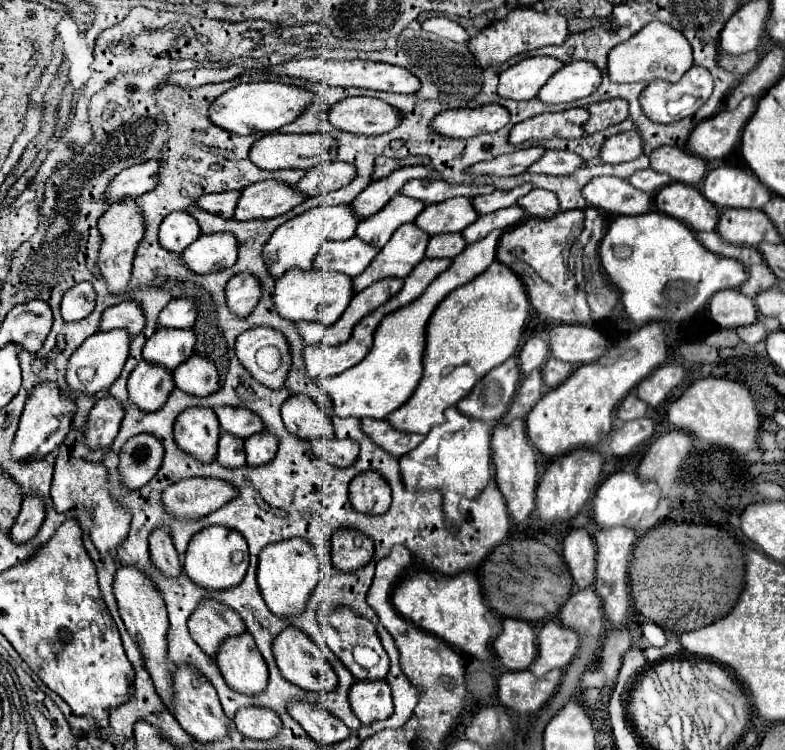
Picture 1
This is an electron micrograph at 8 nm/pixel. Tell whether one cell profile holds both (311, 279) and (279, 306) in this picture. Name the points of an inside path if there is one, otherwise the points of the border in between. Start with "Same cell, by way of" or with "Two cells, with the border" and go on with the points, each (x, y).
Same cell, by way of (293, 292)

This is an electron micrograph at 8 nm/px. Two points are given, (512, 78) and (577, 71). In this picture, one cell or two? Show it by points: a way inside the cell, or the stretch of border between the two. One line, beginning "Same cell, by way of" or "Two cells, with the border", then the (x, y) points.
Two cells, with the border (536, 99), (540, 88), (546, 84), (550, 76), (554, 75), (554, 72), (557, 72), (564, 66), (564, 63)

